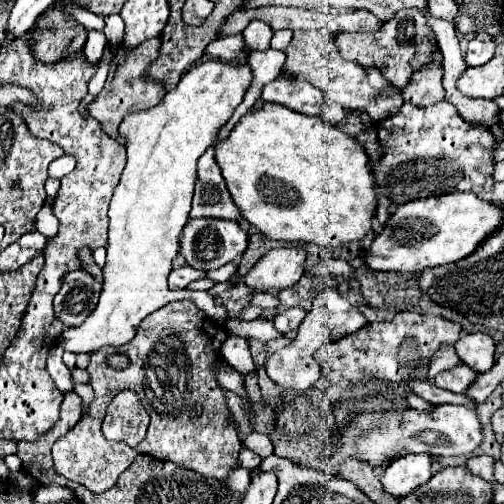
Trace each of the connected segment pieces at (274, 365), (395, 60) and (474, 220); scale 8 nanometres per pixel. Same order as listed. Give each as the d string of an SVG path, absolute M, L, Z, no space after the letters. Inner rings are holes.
M325 286L321 294L315 298L311 310L306 314L301 326L299 326L299 336L295 336L295 340L291 344L287 344L285 348L277 350L267 360L267 374L269 374L269 378L273 382L285 386L287 388L287 396L295 394L295 390L307 390L307 388L311 388L319 380L319 376L321 376L319 362L315 360L315 352L321 348L321 344L331 342L331 340L339 340L339 338L347 334L353 334L365 322L367 320L361 316L361 312L357 308L353 308L339 294L335 287ZM327 330L329 330L329 336L323 334Z
M417 8L399 10L391 20L383 22L383 26L373 34L371 32L355 32L355 34L343 32L335 38L343 58L351 62L359 62L363 66L375 64L383 72L383 76L387 76L387 80L395 84L397 88L403 88L411 72L419 70L423 64L429 62L433 40L435 40L435 34L431 32L427 24L427 16L425 12L419 12Z
M471 192L413 200L397 206L397 210L385 222L383 232L377 234L371 246L365 250L363 262L371 270L419 274L425 268L435 268L469 256L479 242L483 242L501 226L501 222L503 210L495 204L479 200Z

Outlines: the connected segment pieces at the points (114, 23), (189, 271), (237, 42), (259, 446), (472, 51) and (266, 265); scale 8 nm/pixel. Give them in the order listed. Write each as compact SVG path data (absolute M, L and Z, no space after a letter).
M107 14L105 16L103 32L105 32L105 36L111 44L121 44L123 42L123 28L125 28L125 24L123 24L119 14Z
M186 265L178 269L172 269L168 280L168 286L171 291L180 290L186 288L192 281L205 277L205 271L196 270L189 265Z
M227 36L213 40L211 46L207 46L205 54L213 58L223 58L223 60L241 60L245 56L245 46L243 46L243 36Z
M249 432L243 440L243 446L253 450L255 454L259 454L261 458L267 458L273 454L273 446L271 446L271 440L265 436L265 434L257 434L257 432Z
M477 36L467 44L463 60L467 66L483 66L493 58L493 54L495 54L495 44L485 36Z
M273 248L245 274L243 282L251 290L291 288L305 274L305 248Z

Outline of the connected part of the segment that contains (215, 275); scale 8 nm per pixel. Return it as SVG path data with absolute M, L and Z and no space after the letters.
M225 264L225 266L219 268L219 270L207 272L207 278L213 280L213 282L229 282L229 278L235 274L235 270L237 270L235 264Z

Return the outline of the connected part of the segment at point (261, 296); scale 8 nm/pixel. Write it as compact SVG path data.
M251 292L251 306L277 308L279 306L279 300L277 300L277 296L273 296L269 292Z

